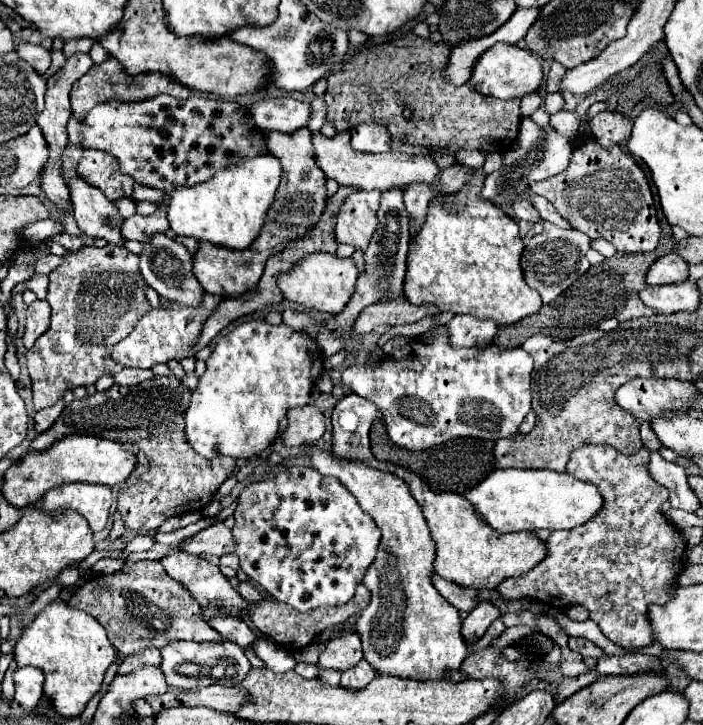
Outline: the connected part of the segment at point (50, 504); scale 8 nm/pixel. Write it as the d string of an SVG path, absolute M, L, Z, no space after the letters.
M68 483L68 487L54 487L44 495L42 509L48 513L60 509L74 509L86 517L92 531L102 531L108 523L108 509L112 505L110 487L96 483Z

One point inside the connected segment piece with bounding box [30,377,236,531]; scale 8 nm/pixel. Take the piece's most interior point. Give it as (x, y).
(150, 415)

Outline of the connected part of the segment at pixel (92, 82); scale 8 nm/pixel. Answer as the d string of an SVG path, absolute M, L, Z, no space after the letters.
M106 59L104 63L100 65L94 65L80 81L74 83L72 87L72 113L78 121L82 121L86 117L86 113L100 101L110 101L110 99L116 99L116 101L144 101L144 99L150 99L150 97L156 97L160 93L168 93L172 97L178 97L178 99L188 99L190 95L190 89L184 87L182 83L176 83L174 79L170 79L168 75L164 73L140 73L140 75L128 75L124 71L124 67L114 59Z

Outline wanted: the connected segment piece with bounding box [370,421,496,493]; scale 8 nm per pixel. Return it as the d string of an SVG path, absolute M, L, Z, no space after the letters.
M376 421L370 431L370 445L372 445L372 453L376 459L392 461L396 465L402 465L402 467L418 473L422 477L422 481L426 481L430 485L432 491L466 493L470 487L480 483L496 467L496 459L494 459L496 443L486 441L486 439L468 439L466 437L466 439L454 439L450 443L444 443L444 445L438 445L432 449L424 449L424 451L408 451L402 447L396 447L388 439L384 423Z

